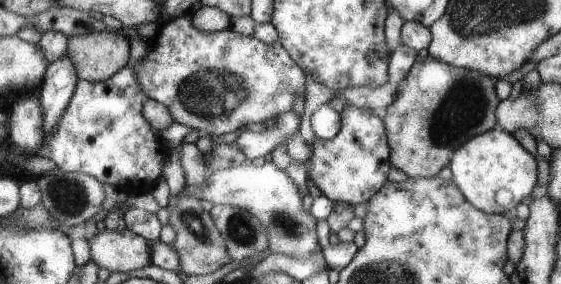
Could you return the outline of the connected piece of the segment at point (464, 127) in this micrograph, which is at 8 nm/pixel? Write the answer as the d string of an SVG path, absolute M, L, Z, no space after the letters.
M428 55L423 61L416 61L409 75L399 82L398 98L386 108L386 130L392 151L393 166L408 177L432 178L440 174L442 168L449 166L454 151L469 138L481 135L486 130L494 129L497 118L494 108L499 103L494 94L494 80L484 73L462 67L455 67L447 62Z

